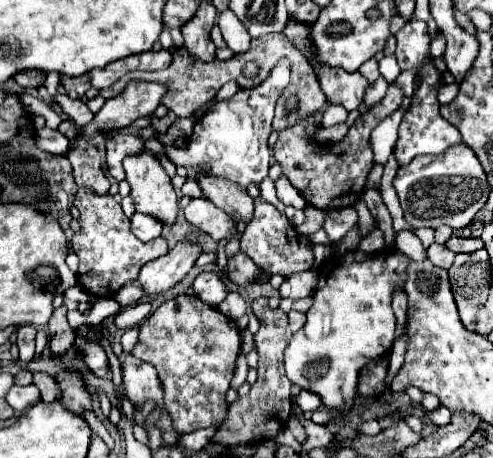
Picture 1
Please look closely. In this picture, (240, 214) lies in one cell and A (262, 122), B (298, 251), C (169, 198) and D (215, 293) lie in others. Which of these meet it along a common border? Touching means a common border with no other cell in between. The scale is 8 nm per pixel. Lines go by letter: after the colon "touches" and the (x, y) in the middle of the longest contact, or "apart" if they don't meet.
A: touches (220, 177)
B: touches (253, 212)
C: apart
D: apart

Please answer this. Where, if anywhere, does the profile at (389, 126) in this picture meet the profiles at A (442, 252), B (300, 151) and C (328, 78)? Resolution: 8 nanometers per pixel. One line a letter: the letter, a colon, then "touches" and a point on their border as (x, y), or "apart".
A: apart
B: touches (372, 131)
C: apart

